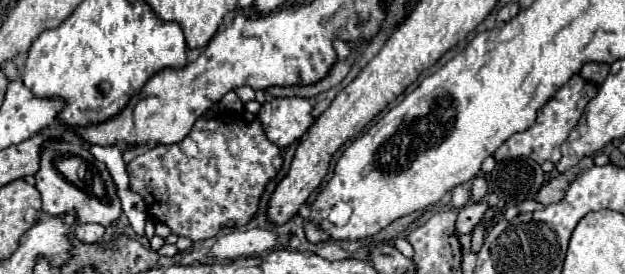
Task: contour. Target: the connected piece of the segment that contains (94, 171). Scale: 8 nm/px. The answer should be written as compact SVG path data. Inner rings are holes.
M77 138L45 142L43 150L41 150L41 168L35 174L35 180L37 180L35 186L37 186L37 190L41 192L41 198L43 198L43 212L47 212L51 216L65 216L65 212L75 210L77 212L77 224L93 222L93 224L101 224L105 228L117 224L117 220L121 216L121 200L117 200L117 186L113 184L109 170L105 168L105 164L95 160L93 154L89 152L89 148ZM69 156L79 156L85 162L87 172L93 178L91 186L85 186L85 184L75 186L61 176L61 172L57 170L57 162L63 160L63 158L69 158Z

